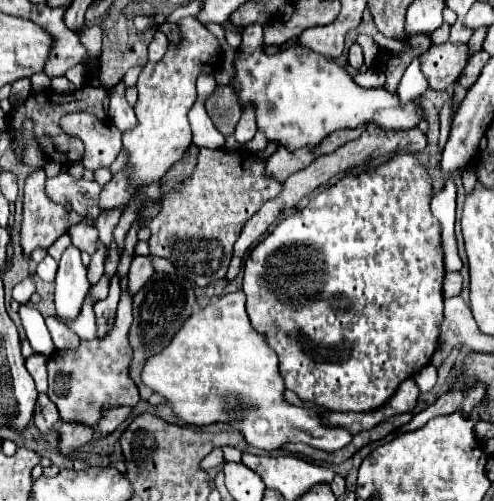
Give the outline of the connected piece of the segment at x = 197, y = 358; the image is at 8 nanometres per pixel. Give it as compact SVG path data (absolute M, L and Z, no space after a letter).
M242 291L228 293L228 295L224 295L224 297L212 299L212 301L210 301L204 309L196 311L194 315L190 315L190 319L188 319L188 321L180 327L178 335L174 335L174 339L172 339L170 347L166 347L166 351L162 351L160 355L154 355L154 357L150 357L150 359L146 361L144 371L142 371L142 381L144 381L150 389L154 389L156 393L164 395L164 397L172 403L174 413L176 413L176 415L178 415L184 423L190 423L190 425L226 423L226 425L230 425L232 429L240 431L240 433L244 435L244 439L246 439L246 443L248 443L248 445L258 447L258 449L262 449L262 451L278 451L278 449L282 449L282 445L286 445L286 443L299 442L306 443L306 445L312 445L312 447L318 447L318 449L324 449L324 451L338 451L338 449L346 447L346 445L352 441L352 433L350 433L348 429L344 429L344 427L332 427L332 425L326 425L326 423L322 423L320 415L318 415L314 409L294 407L294 405L290 405L290 403L284 399L284 389L286 389L286 387L284 387L284 379L282 379L282 375L280 375L280 371L278 371L278 357L276 357L276 355L274 355L274 351L268 347L266 337L264 337L262 333L258 333L258 331L250 325L250 319L248 319L246 309L244 309L244 301L246 301L246 297L244 297L244 293L242 293Z

